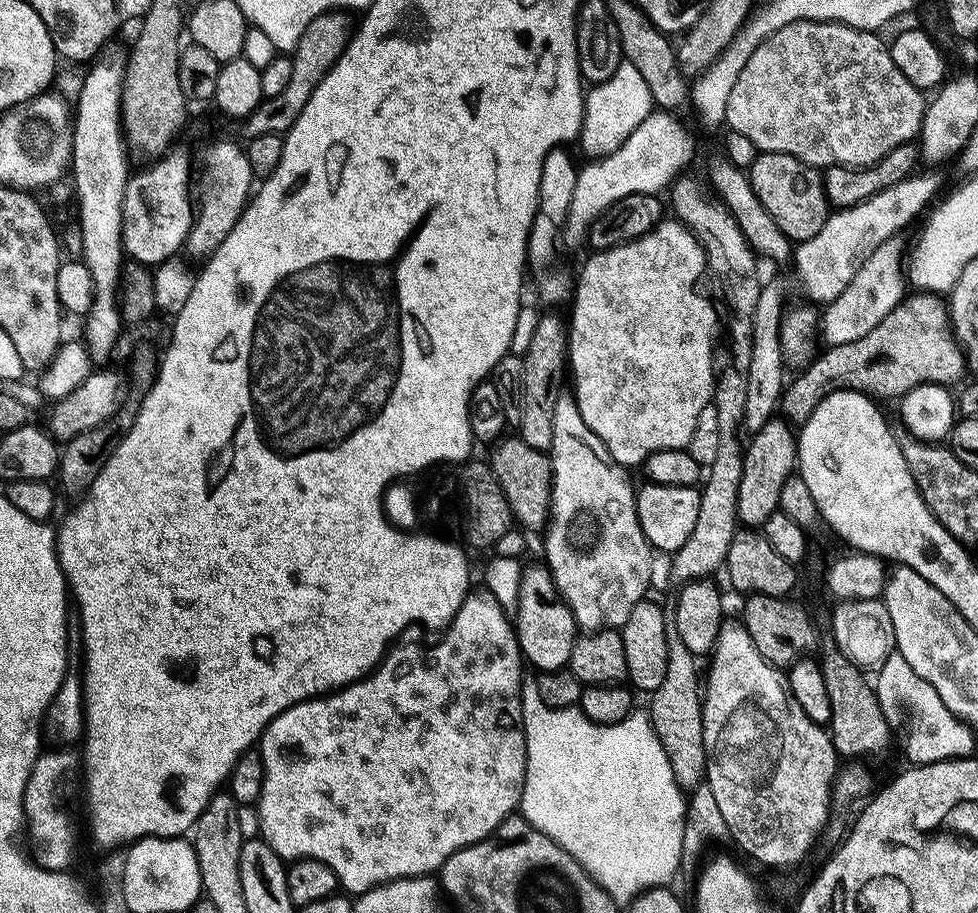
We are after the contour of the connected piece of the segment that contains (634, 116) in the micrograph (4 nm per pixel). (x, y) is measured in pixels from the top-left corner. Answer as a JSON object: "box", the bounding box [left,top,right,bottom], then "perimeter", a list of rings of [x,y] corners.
{"box":[579,62,654,158],"perimeter":[[[624,62],[616,74],[605,84],[595,85],[587,93],[584,102],[584,130],[579,143],[584,144],[588,158],[599,158],[614,154],[646,118],[654,111],[650,87],[634,65]]]}

